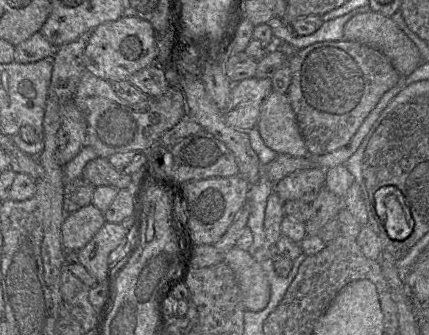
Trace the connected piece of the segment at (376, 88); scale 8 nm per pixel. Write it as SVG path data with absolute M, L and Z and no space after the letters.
M359 42L314 43L289 59L291 83L287 96L310 156L321 156L347 145L385 92L401 76L380 50Z

